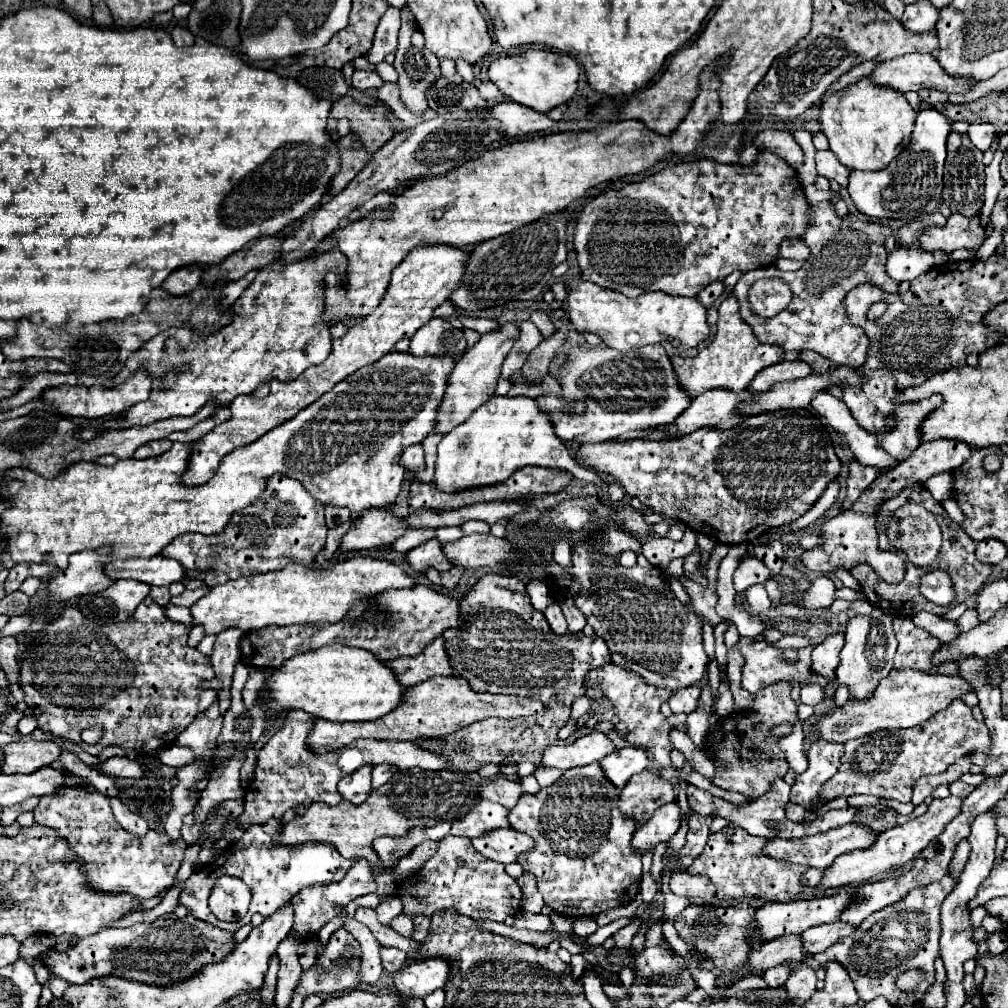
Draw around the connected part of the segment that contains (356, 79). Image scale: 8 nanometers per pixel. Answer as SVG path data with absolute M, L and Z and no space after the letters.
M354 72L352 74L352 88L364 92L368 88L380 88L382 86L382 78L376 72Z

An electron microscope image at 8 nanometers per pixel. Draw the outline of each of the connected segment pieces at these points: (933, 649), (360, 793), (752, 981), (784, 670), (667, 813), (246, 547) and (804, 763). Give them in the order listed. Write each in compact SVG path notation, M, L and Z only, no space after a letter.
M894 616L894 634L898 640L898 650L894 658L894 668L914 668L922 672L942 672L948 676L958 674L958 664L948 660L946 664L934 664L934 654L942 648L942 642L912 624L912 618Z
M366 764L366 766L358 768L354 774L344 776L344 780L340 780L340 784L338 784L338 792L342 794L342 798L352 804L366 802L366 798L370 796L370 790L372 790L370 772L372 772L372 766Z
M752 976L752 977L743 978L742 980L739 980L732 987L727 989L728 998L732 997L734 994L740 991L765 987L766 984L764 980L760 977L762 976Z
M740 638L738 644L746 664L742 668L742 688L748 692L758 692L772 682L788 680L798 684L812 682L812 646L798 650L798 660L788 660L782 656L780 648L764 648L760 652L752 650L750 638Z
M676 802L664 804L656 808L654 814L644 824L638 826L632 844L636 844L640 852L644 852L656 846L658 842L668 842L672 834L678 830L678 826L680 826L680 806Z
M272 476L268 492L264 492L264 496L256 504L258 516L250 514L252 518L242 516L240 520L238 516L234 516L232 524L228 524L224 532L214 536L200 534L178 536L176 540L172 540L172 544L168 544L168 548L164 548L162 556L176 558L180 564L196 572L200 572L200 568L208 568L208 574L200 576L200 580L204 580L208 586L218 586L240 576L278 570L290 562L310 566L316 554L326 544L328 528L324 524L324 506L316 498L312 498L298 480L292 480L288 476Z
M797 719L791 735L782 737L778 742L780 749L786 755L790 768L798 774L808 768L808 761L804 751L804 740L803 725L802 722Z

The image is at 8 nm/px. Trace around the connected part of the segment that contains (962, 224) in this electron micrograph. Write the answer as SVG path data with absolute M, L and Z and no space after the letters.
M954 212L948 218L946 226L926 228L920 234L920 246L926 252L934 252L934 250L954 252L956 248L978 250L986 240L986 228L982 226L980 216L982 216L980 212L972 218L962 216L960 212Z

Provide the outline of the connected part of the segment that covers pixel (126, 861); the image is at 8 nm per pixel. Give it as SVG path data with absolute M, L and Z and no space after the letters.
M70 786L60 788L56 794L40 798L40 804L34 808L34 820L36 824L54 828L58 836L64 836L72 844L72 854L82 860L84 870L88 872L90 878L88 882L94 884L94 888L100 892L128 892L138 898L152 898L176 882L176 872L184 858L186 842L182 838L172 840L166 832L154 832L154 830L148 830L148 834L140 838L130 836L114 820L110 804L106 796L100 792L88 792L84 788L70 788Z

